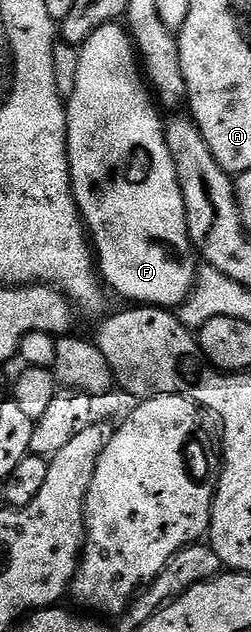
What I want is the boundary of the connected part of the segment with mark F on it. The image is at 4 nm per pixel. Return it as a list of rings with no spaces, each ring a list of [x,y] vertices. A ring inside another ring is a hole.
[[[117,21],[95,29],[95,33],[80,44],[79,73],[75,73],[75,89],[67,99],[69,176],[73,196],[86,232],[91,236],[95,266],[102,284],[112,294],[114,291],[125,299],[133,299],[129,301],[134,304],[173,309],[184,303],[193,290],[199,263],[191,254],[183,193],[179,189],[175,161],[171,161],[171,149],[167,149],[160,113],[147,86],[133,36]]]

